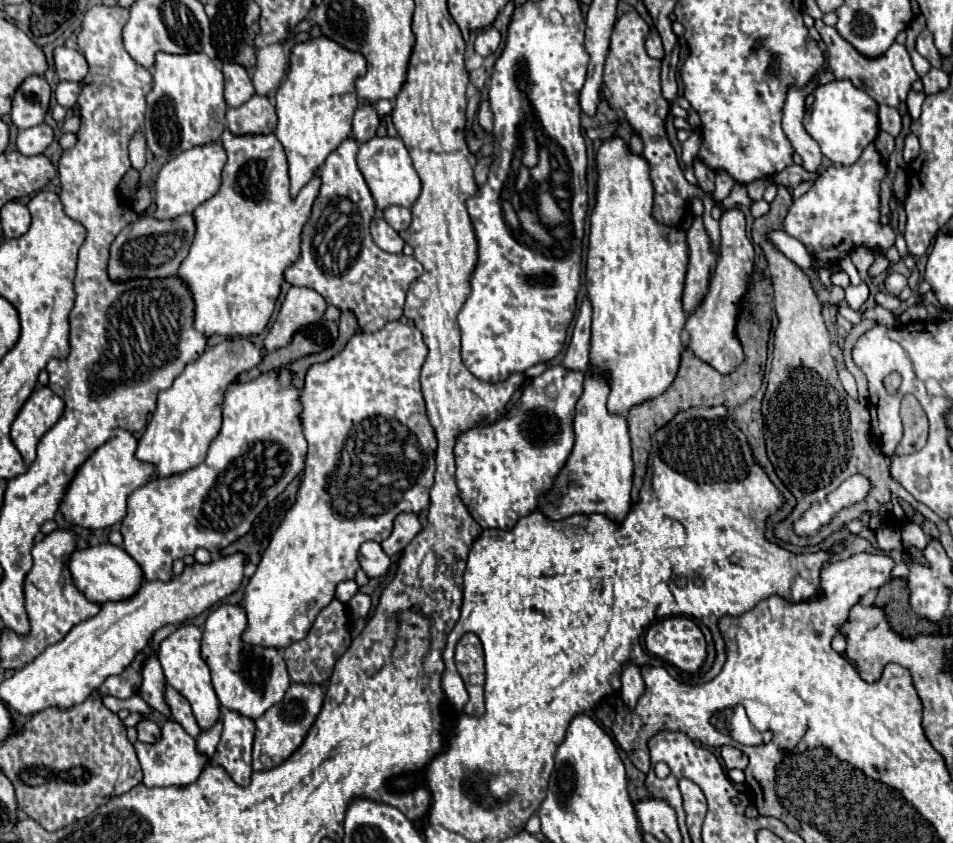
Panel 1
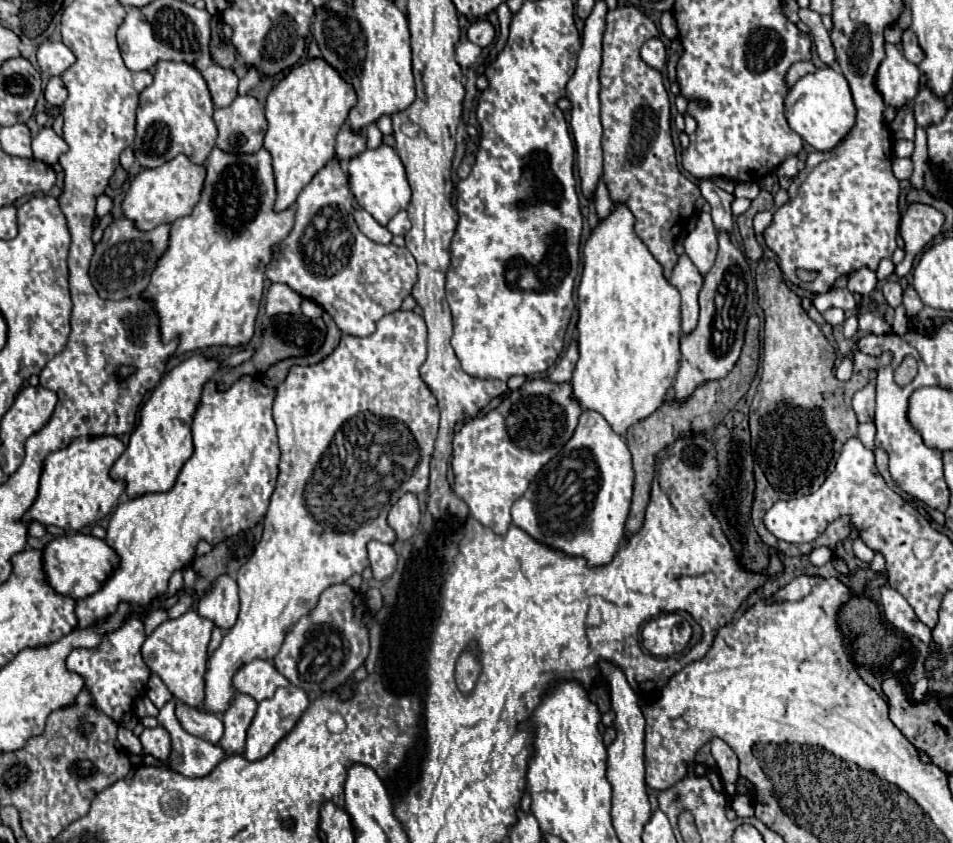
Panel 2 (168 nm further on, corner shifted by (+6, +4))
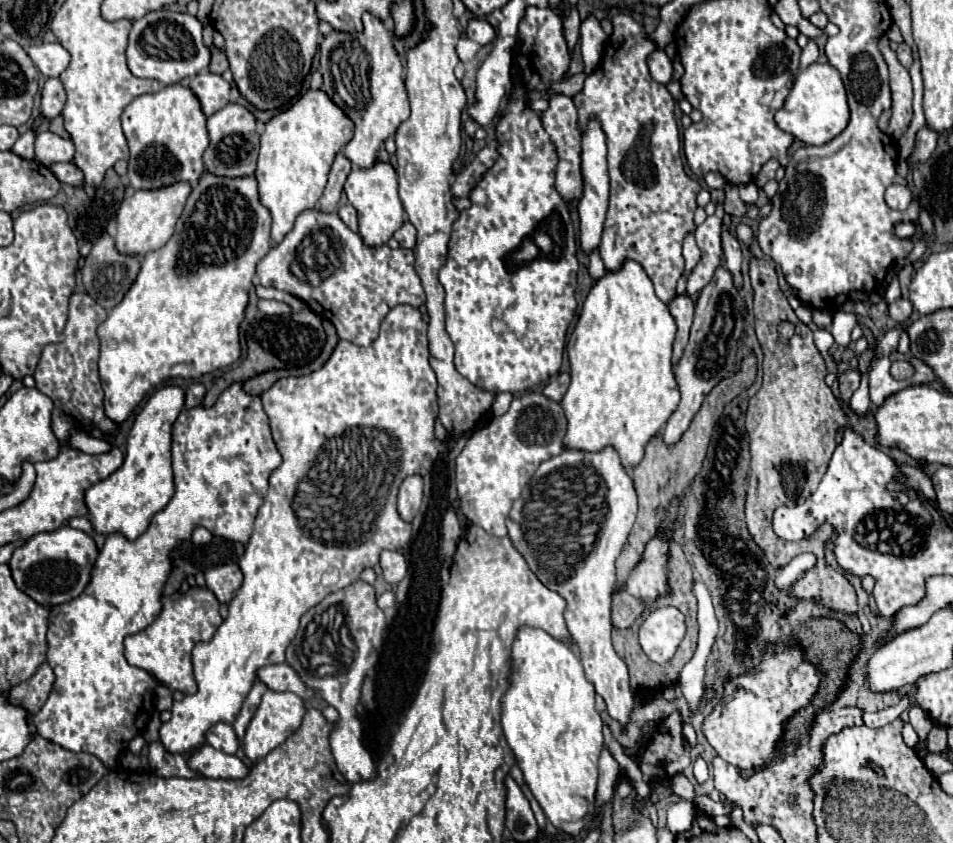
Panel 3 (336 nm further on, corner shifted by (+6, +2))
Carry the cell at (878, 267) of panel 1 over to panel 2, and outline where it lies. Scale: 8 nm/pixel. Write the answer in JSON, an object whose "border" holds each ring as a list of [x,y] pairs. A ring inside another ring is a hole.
{"border":[[[861,268],[857,272],[851,274],[849,282],[847,282],[847,288],[855,294],[861,294],[861,296],[867,296],[877,284],[877,278],[875,278],[875,272],[871,272],[869,268]]]}

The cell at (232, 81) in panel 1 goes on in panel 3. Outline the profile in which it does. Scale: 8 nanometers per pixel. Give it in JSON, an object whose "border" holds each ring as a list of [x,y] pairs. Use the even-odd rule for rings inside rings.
{"border":[[[199,72],[189,82],[189,88],[197,94],[203,114],[211,116],[229,104],[231,84],[223,80],[223,76],[213,72]]]}

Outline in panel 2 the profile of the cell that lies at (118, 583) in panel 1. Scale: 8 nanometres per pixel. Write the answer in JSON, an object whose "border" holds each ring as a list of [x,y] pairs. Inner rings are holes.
{"border":[[[73,534],[73,536],[59,536],[51,540],[43,550],[43,572],[45,582],[51,584],[51,588],[61,594],[69,596],[73,600],[81,600],[97,588],[111,576],[111,572],[117,568],[119,560],[113,548],[109,548],[103,540],[91,536],[91,534]]]}

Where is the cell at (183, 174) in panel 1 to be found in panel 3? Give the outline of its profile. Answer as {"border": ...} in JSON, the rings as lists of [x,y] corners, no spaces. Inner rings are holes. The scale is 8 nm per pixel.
{"border":[[[173,182],[155,190],[135,190],[133,196],[121,202],[121,208],[117,212],[117,250],[121,250],[123,254],[147,254],[149,250],[157,250],[157,246],[163,246],[175,234],[175,224],[185,208],[189,194],[189,182]]]}

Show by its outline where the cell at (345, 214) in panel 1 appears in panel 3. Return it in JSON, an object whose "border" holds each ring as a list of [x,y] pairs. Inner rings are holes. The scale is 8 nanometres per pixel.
{"border":[[[307,208],[297,216],[293,230],[287,232],[279,244],[271,246],[271,250],[259,260],[257,276],[263,286],[273,286],[277,290],[285,290],[297,296],[317,316],[333,322],[337,336],[341,340],[349,340],[357,346],[369,346],[377,338],[379,324],[391,308],[395,308],[397,304],[411,304],[419,308],[425,302],[425,292],[413,268],[413,262],[415,262],[413,250],[407,248],[393,250],[387,244],[367,246],[357,232],[351,232],[341,222],[337,212],[329,214],[317,208]]]}

